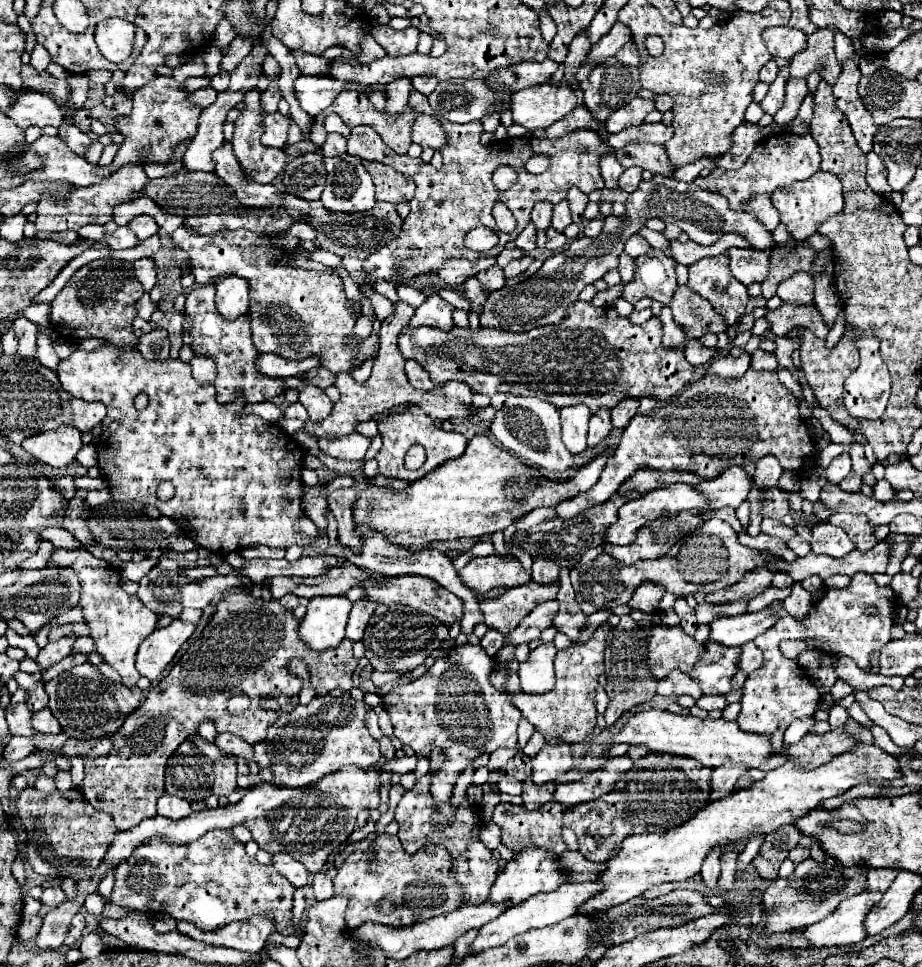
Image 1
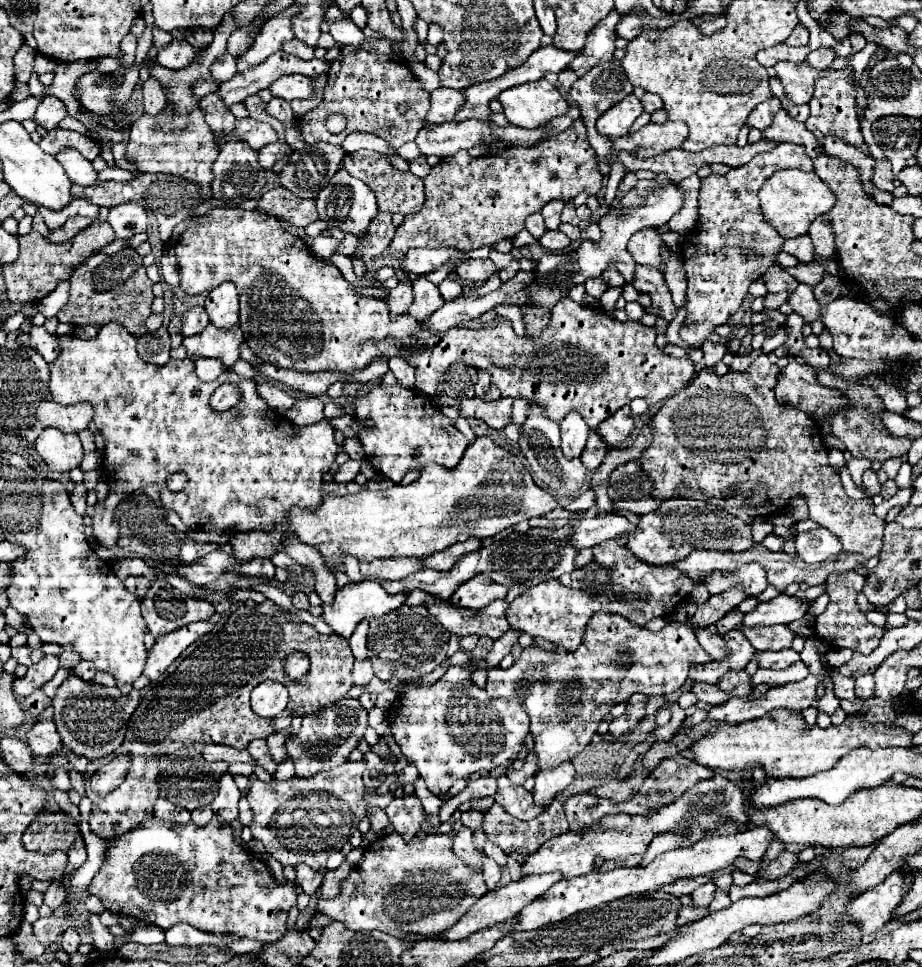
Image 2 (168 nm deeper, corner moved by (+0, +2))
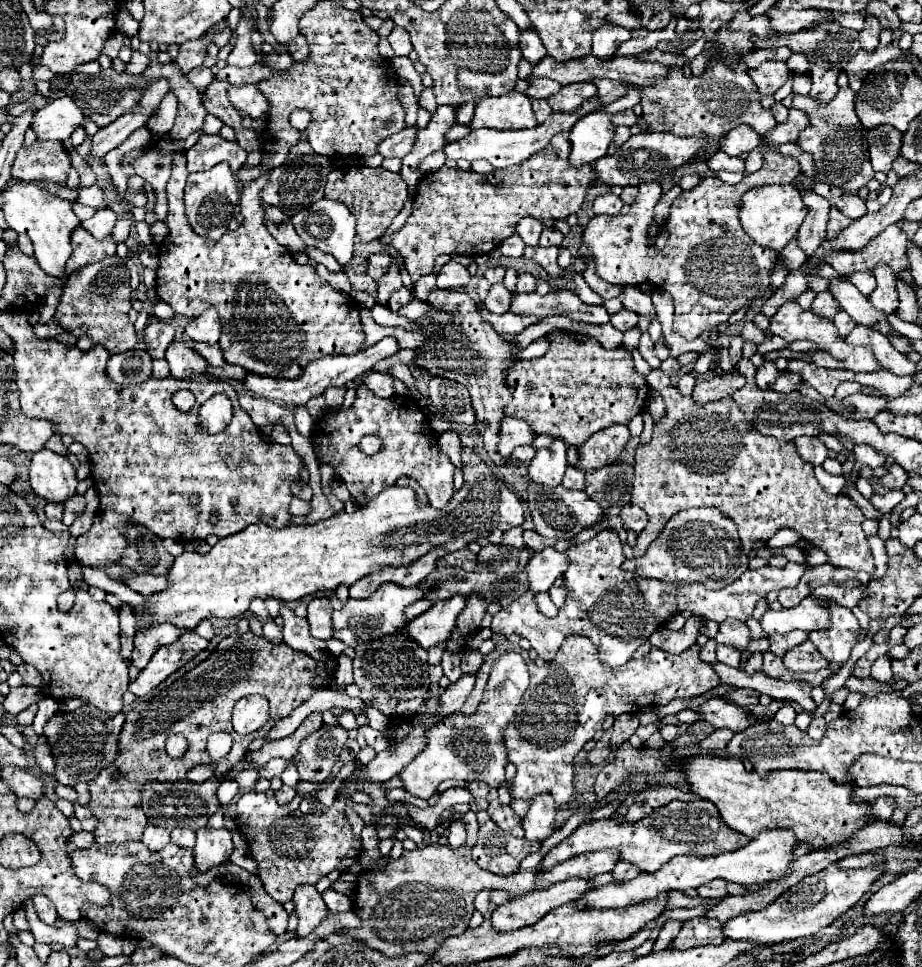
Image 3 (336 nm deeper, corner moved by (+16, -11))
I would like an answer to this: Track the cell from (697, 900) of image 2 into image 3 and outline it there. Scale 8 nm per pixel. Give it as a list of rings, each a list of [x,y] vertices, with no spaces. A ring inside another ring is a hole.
[[[676,919],[666,921],[666,923],[662,925],[662,929],[660,929],[660,935],[658,935],[656,943],[654,943],[654,951],[662,951],[662,949],[666,949],[666,947],[670,945],[670,941],[680,933],[682,925],[684,925],[684,923],[682,923],[682,921],[676,921]]]

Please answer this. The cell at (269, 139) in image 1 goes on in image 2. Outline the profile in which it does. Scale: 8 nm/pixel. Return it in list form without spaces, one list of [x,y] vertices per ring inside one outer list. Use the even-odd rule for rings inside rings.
[[[244,118],[244,120],[238,120],[234,130],[228,134],[228,136],[220,136],[220,144],[224,142],[230,142],[230,140],[240,140],[240,142],[248,142],[250,148],[258,150],[270,142],[276,142],[278,136],[274,132],[274,128],[270,124],[264,124],[264,122],[258,122],[254,118]]]

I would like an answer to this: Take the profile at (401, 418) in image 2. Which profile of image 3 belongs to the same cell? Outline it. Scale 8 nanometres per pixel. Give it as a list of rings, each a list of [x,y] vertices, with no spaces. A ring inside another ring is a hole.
[[[360,385],[356,389],[356,401],[346,413],[328,411],[316,419],[312,441],[318,445],[318,461],[334,467],[336,477],[346,483],[358,505],[366,505],[366,501],[382,493],[388,485],[394,485],[400,477],[416,479],[426,491],[430,505],[436,509],[442,509],[452,497],[454,465],[438,449],[436,431],[430,427],[428,417],[420,411],[412,397],[394,395],[380,399],[366,385]],[[364,435],[376,435],[384,441],[382,449],[372,457],[364,457],[364,453],[358,449],[358,441]]]

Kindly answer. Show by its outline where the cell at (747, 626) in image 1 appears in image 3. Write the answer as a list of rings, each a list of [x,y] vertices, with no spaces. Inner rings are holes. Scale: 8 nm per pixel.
[[[806,597],[800,605],[792,609],[780,609],[780,611],[768,609],[762,615],[760,625],[766,635],[774,635],[774,633],[786,635],[794,629],[804,629],[804,631],[826,629],[828,627],[826,601]]]

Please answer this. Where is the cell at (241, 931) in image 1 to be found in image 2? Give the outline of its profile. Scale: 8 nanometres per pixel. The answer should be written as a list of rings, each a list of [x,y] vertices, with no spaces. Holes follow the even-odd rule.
[[[176,924],[170,930],[166,930],[166,944],[170,946],[202,946],[202,944],[230,944],[236,940],[236,936],[208,936],[208,932],[198,932],[190,924]]]

